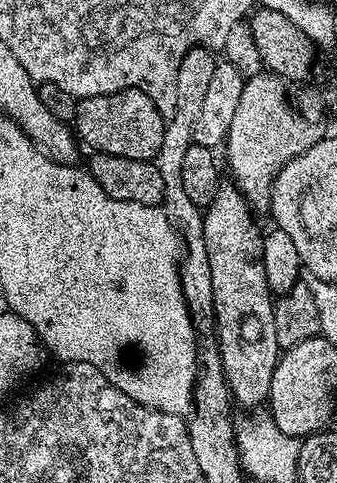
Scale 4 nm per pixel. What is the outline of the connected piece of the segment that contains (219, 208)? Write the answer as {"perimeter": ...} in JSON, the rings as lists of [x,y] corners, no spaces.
{"perimeter":[[[233,184],[219,185],[216,196],[212,200],[212,204],[205,207],[202,223],[204,224],[204,248],[208,252],[208,268],[212,272],[212,304],[214,305],[214,325],[216,327],[216,341],[218,343],[218,354],[222,358],[222,367],[224,368],[224,376],[226,377],[226,383],[230,389],[231,399],[235,403],[238,402],[242,406],[254,406],[250,408],[258,408],[258,406],[269,399],[269,389],[272,388],[272,374],[273,370],[277,366],[277,362],[280,357],[280,347],[276,340],[276,316],[274,315],[274,303],[276,301],[275,295],[272,293],[268,276],[265,275],[265,258],[263,250],[263,231],[260,232],[254,227],[255,215],[250,209],[250,203],[246,201],[246,198],[241,194],[237,186]]]}

